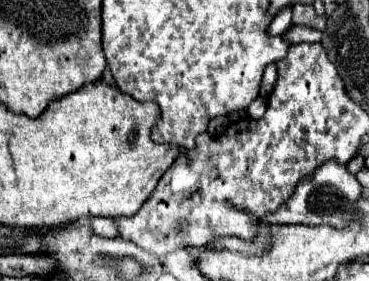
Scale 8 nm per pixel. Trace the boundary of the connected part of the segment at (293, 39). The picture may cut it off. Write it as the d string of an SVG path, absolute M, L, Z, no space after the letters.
M294 25L294 27L290 27L290 31L286 33L286 39L290 39L290 43L302 43L302 41L316 43L316 41L322 39L322 31L310 29L310 27L304 27L304 25Z

